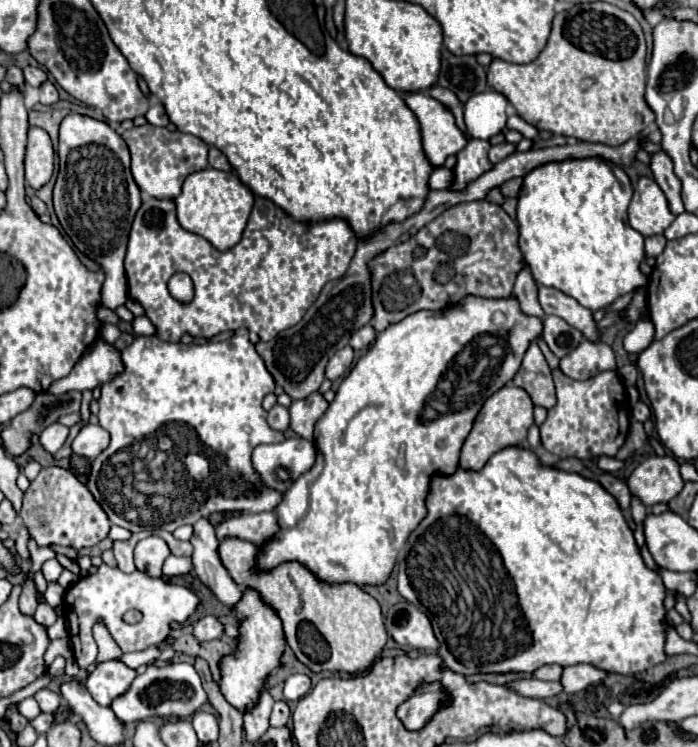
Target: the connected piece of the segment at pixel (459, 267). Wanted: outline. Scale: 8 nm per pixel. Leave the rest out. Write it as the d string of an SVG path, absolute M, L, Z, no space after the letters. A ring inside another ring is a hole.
M476 200L448 208L406 242L388 248L382 256L376 256L370 262L370 268L374 288L372 326L382 332L412 312L440 312L458 304L468 294L508 298L516 274L524 268L524 260L518 248L518 228L514 220L502 210L502 206ZM494 276L500 280L498 286L490 284L490 278Z

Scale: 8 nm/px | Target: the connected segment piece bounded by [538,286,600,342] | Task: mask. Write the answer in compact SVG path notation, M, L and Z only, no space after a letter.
M540 286L538 294L540 294L540 306L546 316L552 314L566 320L570 326L578 328L584 334L584 338L590 342L596 342L600 338L594 314L588 308L582 308L582 304L578 304L574 298L562 294L556 288L546 288L546 286Z

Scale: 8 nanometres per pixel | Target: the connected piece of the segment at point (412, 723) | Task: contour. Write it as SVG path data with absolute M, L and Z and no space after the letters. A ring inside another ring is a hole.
M422 684L404 704L398 708L398 718L408 730L420 730L440 708L448 706L450 698L440 684Z

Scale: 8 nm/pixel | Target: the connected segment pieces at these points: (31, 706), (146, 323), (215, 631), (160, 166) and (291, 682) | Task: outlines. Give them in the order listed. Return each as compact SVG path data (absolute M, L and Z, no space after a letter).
M26 698L26 700L22 700L22 702L18 704L18 710L20 710L20 714L24 714L28 720L32 720L32 718L36 718L36 716L40 714L38 702L36 702L34 698Z
M136 316L132 320L132 328L138 336L152 336L156 332L156 328L150 324L150 320L146 316Z
M204 616L194 624L194 636L198 640L214 640L224 636L224 624L216 616Z
M152 124L134 126L122 134L132 154L132 176L144 195L174 200L180 194L182 182L188 174L208 168L208 146L200 138L184 132L170 132L168 128L154 128Z
M292 674L286 678L286 684L284 684L286 700L300 700L308 692L310 692L310 678L306 674Z

